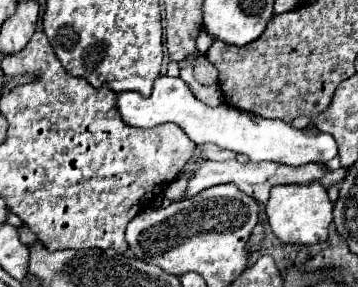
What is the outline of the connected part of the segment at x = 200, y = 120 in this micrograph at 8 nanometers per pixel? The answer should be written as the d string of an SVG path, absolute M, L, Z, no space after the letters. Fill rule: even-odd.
M159 76L154 81L154 90L150 98L144 98L136 92L122 92L116 96L116 108L122 120L136 128L152 128L164 122L178 124L192 142L204 144L212 142L220 148L234 150L238 154L248 156L252 162L278 162L288 166L304 166L310 162L328 162L338 154L336 142L332 134L320 132L314 126L306 126L302 130L294 128L284 120L266 120L262 116L236 110L232 106L216 106L210 108L204 102L196 100L190 88L182 78Z

